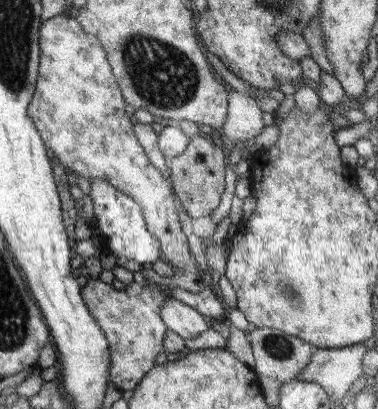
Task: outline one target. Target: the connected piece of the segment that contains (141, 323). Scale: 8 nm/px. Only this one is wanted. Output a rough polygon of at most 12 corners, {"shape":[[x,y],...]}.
{"shape":[[88,278],[80,297],[107,343],[109,381],[136,389],[163,351],[169,290]]}

